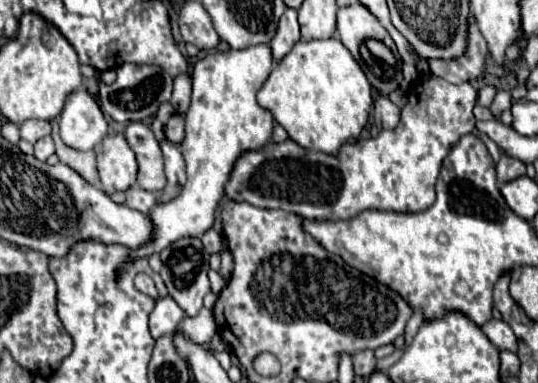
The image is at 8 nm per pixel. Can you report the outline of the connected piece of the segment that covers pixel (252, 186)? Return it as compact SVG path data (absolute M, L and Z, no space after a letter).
M431 76L409 92L409 102L401 110L401 122L395 130L381 130L377 138L357 140L353 144L347 142L341 146L337 156L309 152L293 140L285 140L281 144L269 142L261 150L245 152L237 160L231 172L231 180L225 186L225 194L235 202L249 202L259 208L281 208L307 220L349 220L363 210L423 212L435 202L435 182L443 158L463 134L469 134L475 128L475 102L477 90L471 84L451 84L443 78Z

